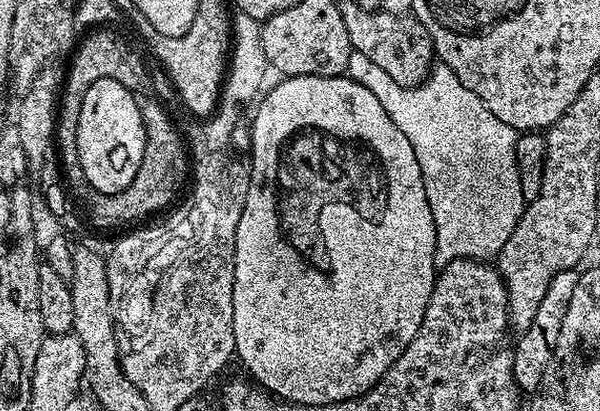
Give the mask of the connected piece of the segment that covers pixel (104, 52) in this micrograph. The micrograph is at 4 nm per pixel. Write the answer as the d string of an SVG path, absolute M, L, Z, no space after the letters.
M101 26L90 31L89 36L81 40L81 45L77 48L77 53L73 56L73 61L67 64L65 82L59 93L59 103L57 105L58 123L65 124L65 121L75 123L79 120L79 106L83 106L83 94L87 94L89 87L94 82L99 82L99 78L115 78L133 82L136 76L141 76L145 72L145 64L133 53L133 48L109 26Z

